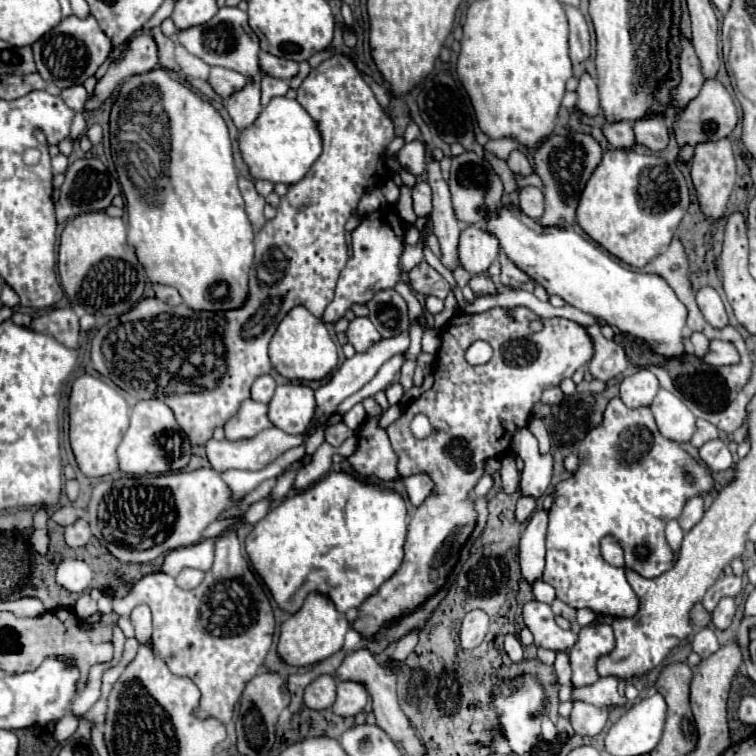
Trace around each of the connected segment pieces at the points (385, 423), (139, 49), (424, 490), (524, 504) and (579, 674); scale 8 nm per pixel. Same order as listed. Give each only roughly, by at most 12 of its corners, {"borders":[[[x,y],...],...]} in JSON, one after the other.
{"borders":[[[390,406],[382,415],[379,427],[386,429],[402,414],[402,407]],[[150,32],[126,42],[86,108],[96,110],[122,80],[158,66]],[[420,472],[404,478],[408,498],[420,506],[434,494],[434,480]],[[520,498],[516,520],[526,522],[536,508],[534,498]],[[610,624],[586,626],[570,650],[572,684],[594,684],[616,648]]]}

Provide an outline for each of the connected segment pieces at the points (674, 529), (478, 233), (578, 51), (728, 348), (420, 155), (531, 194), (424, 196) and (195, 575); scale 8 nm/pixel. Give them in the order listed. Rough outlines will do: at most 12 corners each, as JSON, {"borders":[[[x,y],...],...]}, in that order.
{"borders":[[[676,520],[666,526],[666,540],[674,552],[680,550],[682,528]],[[480,226],[460,234],[458,260],[470,274],[486,272],[500,246]],[[564,6],[570,24],[570,60],[590,56],[590,32],[582,12]],[[712,340],[702,358],[710,366],[738,362],[738,352],[730,342]],[[422,140],[402,146],[396,158],[404,170],[420,176],[426,168]],[[536,186],[518,190],[520,210],[530,218],[544,212],[544,194]],[[428,182],[412,188],[416,216],[432,210],[432,190]],[[184,568],[176,576],[176,586],[188,590],[196,588],[204,572]]]}

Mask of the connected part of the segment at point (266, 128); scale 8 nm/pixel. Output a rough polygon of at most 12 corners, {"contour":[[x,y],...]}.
{"contour":[[272,98],[240,132],[254,180],[296,184],[320,156],[310,114]]}

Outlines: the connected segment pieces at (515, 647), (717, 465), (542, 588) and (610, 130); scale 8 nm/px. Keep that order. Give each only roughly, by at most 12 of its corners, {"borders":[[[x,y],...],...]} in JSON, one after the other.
{"borders":[[[506,634],[504,650],[514,662],[522,660],[522,644],[516,634]],[[722,440],[706,442],[698,452],[712,472],[732,468]],[[542,578],[532,582],[538,602],[550,602],[556,596],[554,588]],[[606,122],[602,134],[614,148],[636,144],[632,122]]]}

